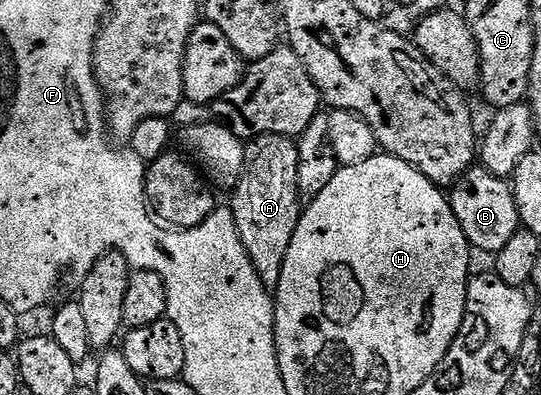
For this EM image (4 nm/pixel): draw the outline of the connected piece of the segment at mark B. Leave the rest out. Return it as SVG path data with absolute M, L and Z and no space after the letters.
M471 169L461 175L453 184L452 190L454 192L448 195L450 210L467 244L475 252L483 251L489 257L497 256L498 251L504 249L504 245L508 245L508 241L512 241L514 234L520 230L518 206L511 184L487 171Z

